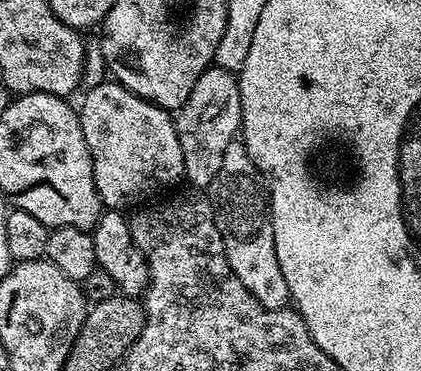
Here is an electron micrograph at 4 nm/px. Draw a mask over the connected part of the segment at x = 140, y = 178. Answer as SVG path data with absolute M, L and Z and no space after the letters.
M114 82L101 83L86 95L83 108L78 109L79 121L104 209L127 210L130 204L142 205L158 197L158 192L174 180L184 179L181 142L168 109L158 108Z

